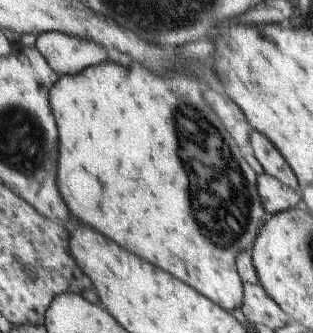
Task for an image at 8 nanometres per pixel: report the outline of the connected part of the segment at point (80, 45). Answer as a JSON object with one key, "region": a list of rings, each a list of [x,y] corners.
{"region":[[[60,31],[37,36],[36,46],[60,76],[108,62],[108,49],[101,44]]]}

